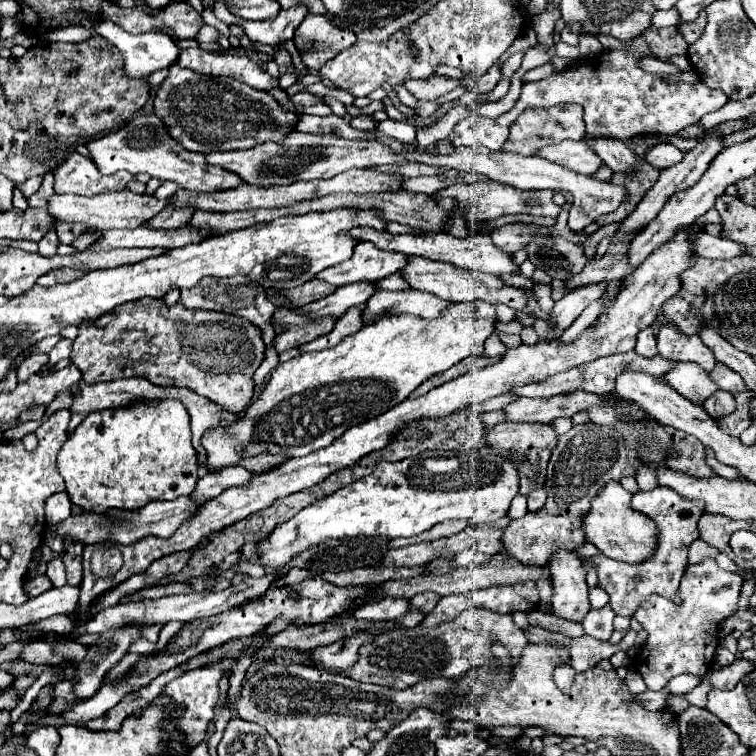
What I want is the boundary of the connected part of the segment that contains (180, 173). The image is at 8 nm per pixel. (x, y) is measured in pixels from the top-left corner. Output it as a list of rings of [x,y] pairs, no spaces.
[[[137,115],[127,125],[119,127],[117,131],[111,131],[109,135],[87,141],[85,147],[89,149],[89,159],[95,163],[95,167],[103,175],[113,175],[115,171],[121,171],[121,169],[133,175],[149,173],[151,177],[157,177],[161,181],[175,181],[179,187],[191,189],[191,191],[223,191],[243,183],[239,181],[235,173],[227,173],[225,169],[209,165],[203,153],[191,153],[183,149],[169,135],[163,121],[155,115]]]

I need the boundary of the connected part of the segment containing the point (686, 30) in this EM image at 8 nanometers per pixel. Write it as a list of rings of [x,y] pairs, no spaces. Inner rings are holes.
[[[703,11],[703,13],[699,13],[699,17],[697,17],[695,21],[691,21],[691,23],[681,23],[679,31],[681,31],[681,35],[685,37],[687,43],[695,43],[695,41],[697,41],[697,37],[699,37],[699,35],[703,33],[703,29],[705,29],[705,21],[707,21],[707,15],[705,15],[705,11]]]

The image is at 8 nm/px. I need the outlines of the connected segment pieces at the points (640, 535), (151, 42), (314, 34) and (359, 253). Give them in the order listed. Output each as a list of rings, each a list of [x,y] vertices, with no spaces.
[[[611,481],[611,485],[607,485],[607,489],[603,489],[599,497],[595,497],[591,513],[583,519],[583,529],[587,541],[593,543],[603,555],[615,561],[645,563],[647,559],[653,557],[657,549],[659,531],[655,527],[655,521],[643,513],[633,511],[631,493],[625,491],[617,481]]]
[[[97,21],[93,29],[123,53],[127,77],[149,77],[153,71],[169,67],[179,55],[177,43],[159,31],[131,35],[111,21]]]
[[[309,13],[303,19],[303,25],[299,27],[299,33],[295,33],[293,41],[303,53],[305,65],[319,71],[319,67],[331,61],[339,51],[355,45],[357,37],[353,31],[335,29],[331,23],[327,23],[325,17]]]
[[[361,241],[355,247],[351,259],[343,261],[343,265],[333,265],[319,273],[319,279],[327,281],[329,285],[341,287],[355,281],[379,281],[385,279],[407,265],[407,255],[381,251],[375,245]]]

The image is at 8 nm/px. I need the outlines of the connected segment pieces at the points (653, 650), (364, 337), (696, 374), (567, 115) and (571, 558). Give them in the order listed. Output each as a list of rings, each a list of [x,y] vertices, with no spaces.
[[[703,559],[701,563],[687,567],[675,601],[651,595],[639,605],[633,617],[649,633],[649,639],[637,653],[635,669],[651,691],[661,691],[669,679],[681,673],[705,675],[709,671],[719,645],[717,633],[721,621],[737,609],[741,585],[743,579],[739,575],[723,571],[713,559]]]
[[[485,301],[451,303],[435,319],[393,315],[365,325],[331,349],[303,353],[279,363],[245,415],[225,431],[203,437],[207,463],[237,465],[243,453],[275,453],[303,457],[331,445],[349,427],[379,417],[405,401],[425,379],[447,371],[469,355],[481,355],[485,339],[495,331],[497,313]]]
[[[677,363],[675,369],[665,375],[665,379],[677,393],[683,393],[683,397],[699,405],[717,391],[717,385],[695,363]]]
[[[567,103],[567,105],[555,105],[555,107],[528,108],[519,119],[515,121],[515,125],[511,125],[509,131],[509,139],[505,141],[503,149],[517,153],[517,155],[537,155],[541,147],[545,145],[553,145],[553,143],[561,143],[565,139],[571,141],[579,141],[585,135],[585,123],[583,123],[583,107],[575,105],[575,103]]]
[[[565,549],[555,555],[555,561],[549,565],[553,577],[553,597],[551,605],[557,617],[581,623],[591,609],[587,597],[585,569],[579,563],[577,553],[567,553]]]

